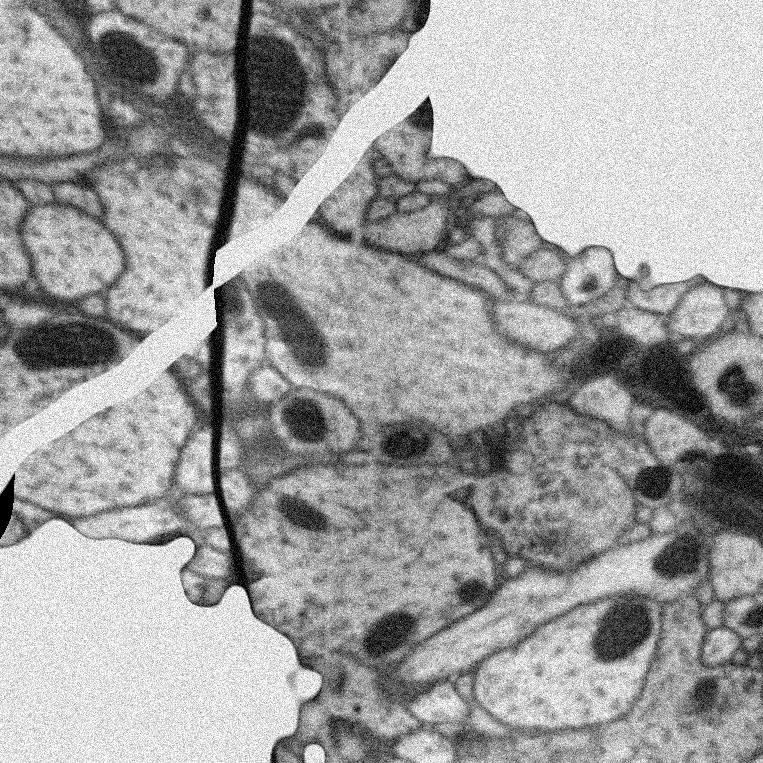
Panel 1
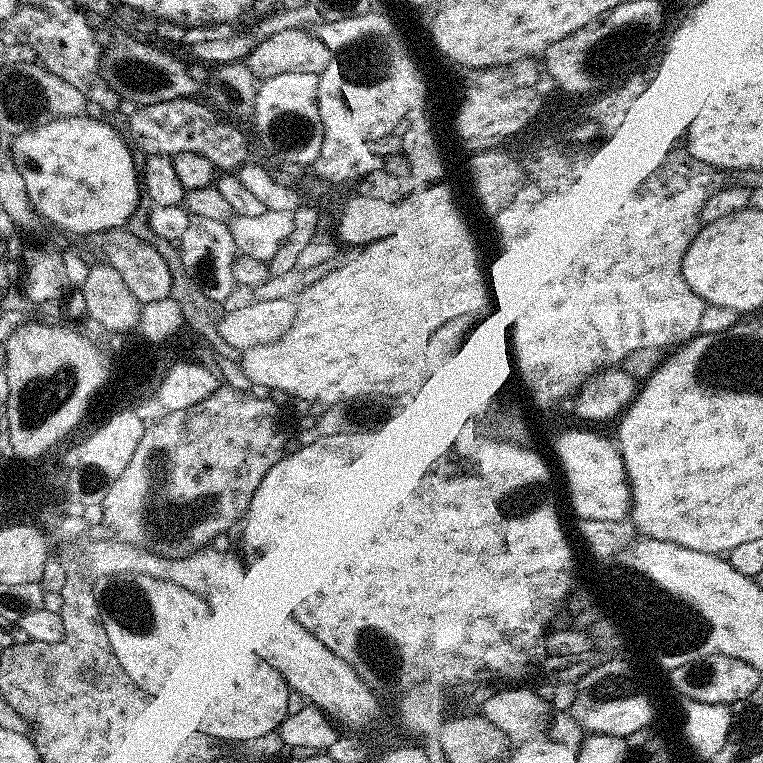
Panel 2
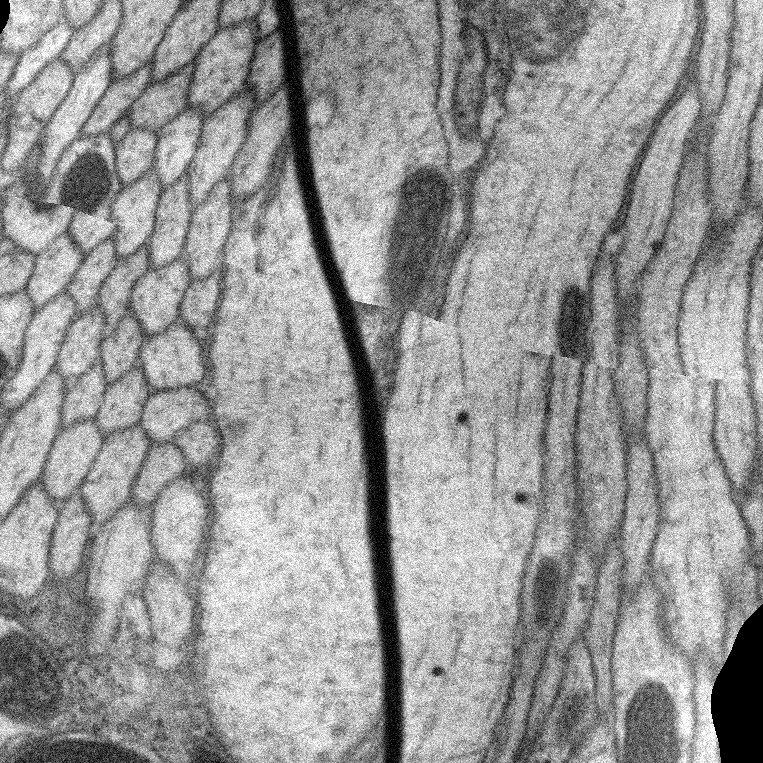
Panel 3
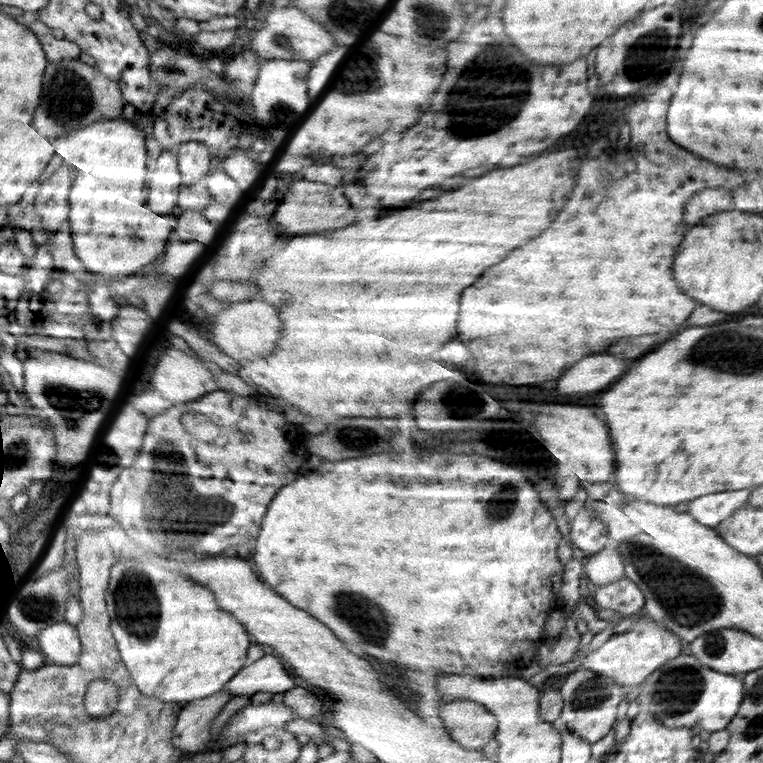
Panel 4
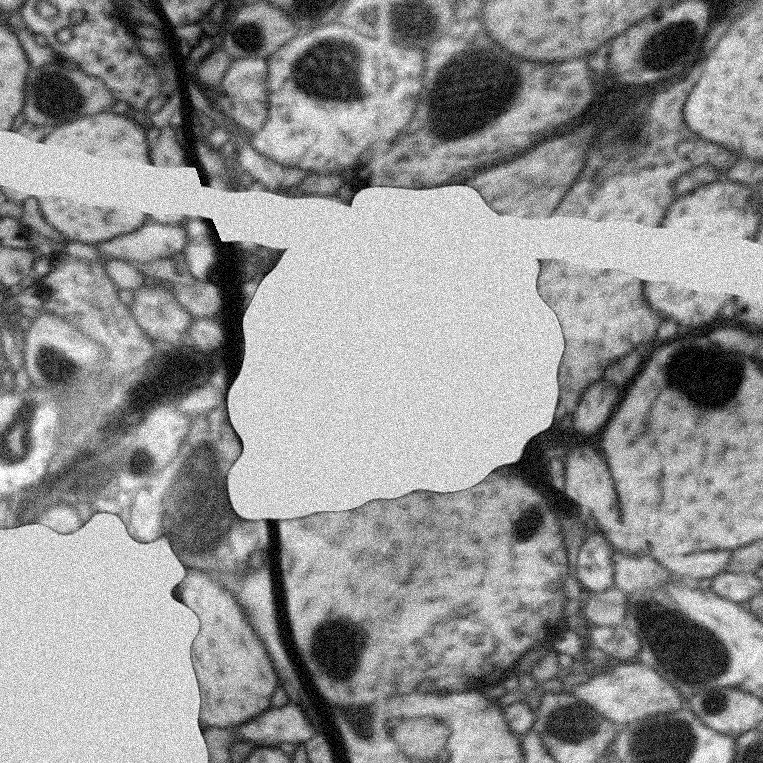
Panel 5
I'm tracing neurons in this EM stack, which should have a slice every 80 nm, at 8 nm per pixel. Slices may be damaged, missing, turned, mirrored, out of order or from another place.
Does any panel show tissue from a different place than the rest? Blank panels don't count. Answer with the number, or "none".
3

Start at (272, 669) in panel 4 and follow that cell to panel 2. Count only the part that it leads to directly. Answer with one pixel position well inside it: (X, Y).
(309, 728)

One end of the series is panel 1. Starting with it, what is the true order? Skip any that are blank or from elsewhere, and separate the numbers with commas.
1, 2, 4, 5

